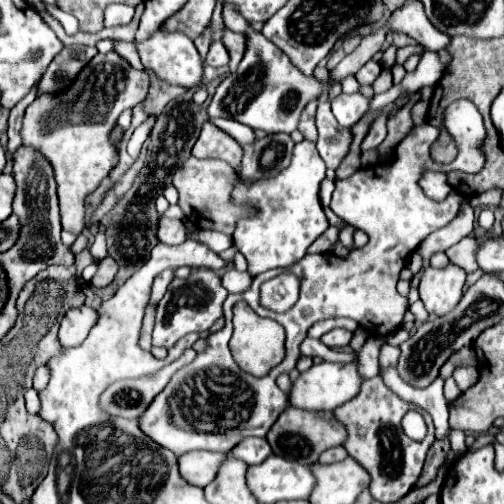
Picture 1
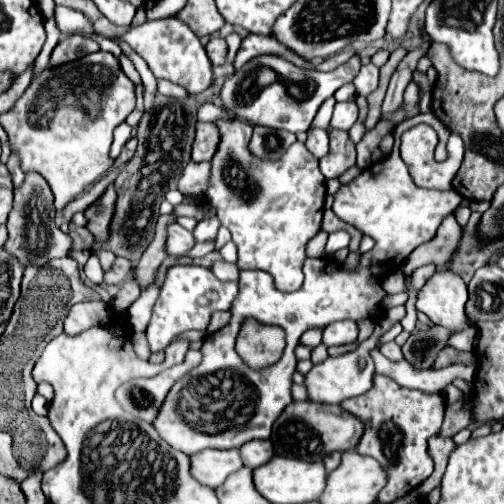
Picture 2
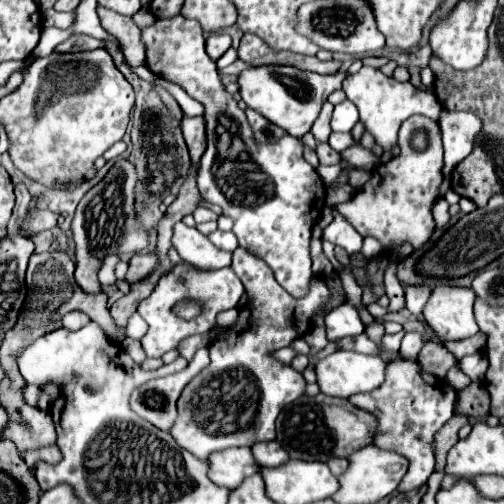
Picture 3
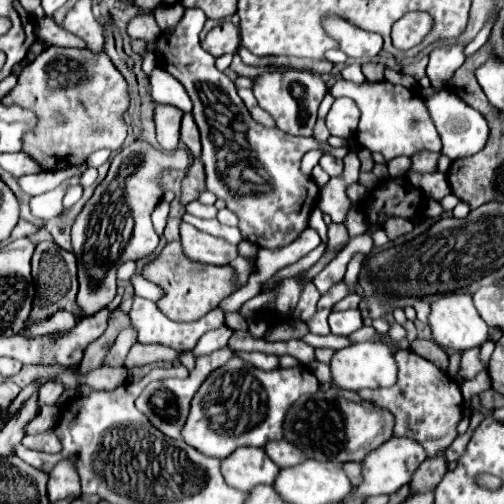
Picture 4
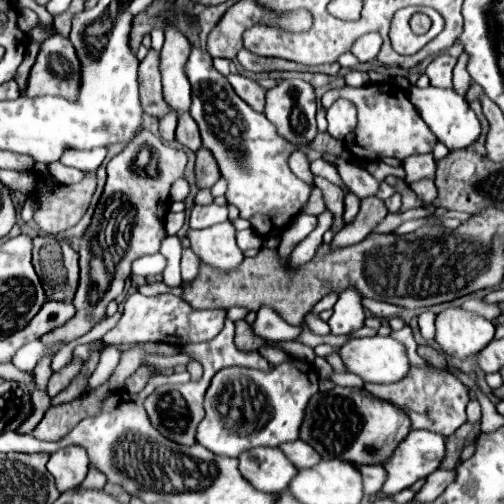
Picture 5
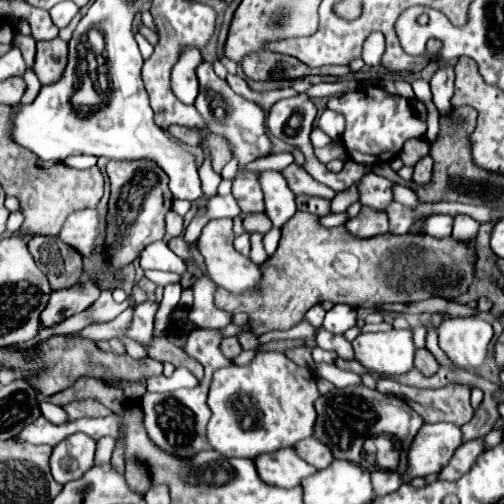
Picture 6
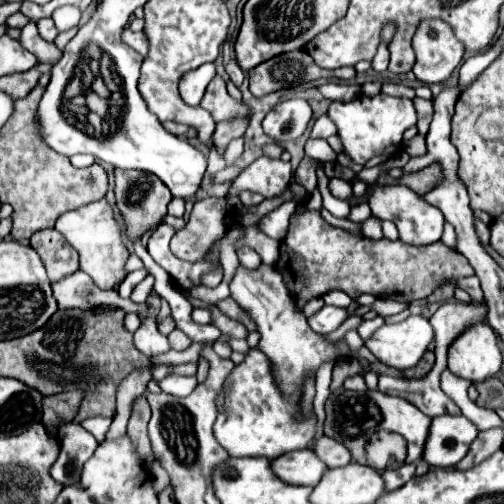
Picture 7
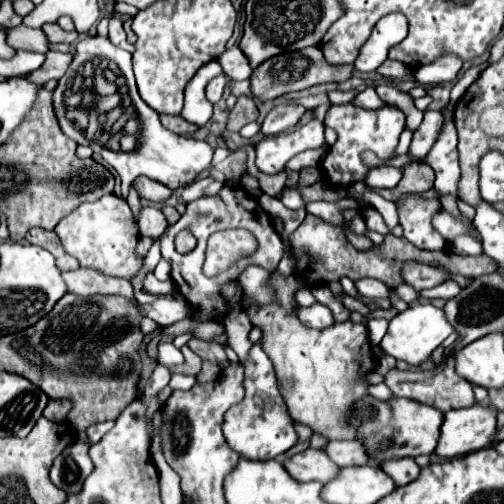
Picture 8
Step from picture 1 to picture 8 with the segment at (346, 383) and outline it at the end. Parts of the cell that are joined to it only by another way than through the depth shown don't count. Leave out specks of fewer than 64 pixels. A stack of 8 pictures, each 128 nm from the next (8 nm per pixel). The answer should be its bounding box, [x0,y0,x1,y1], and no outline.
[380,302,454,364]

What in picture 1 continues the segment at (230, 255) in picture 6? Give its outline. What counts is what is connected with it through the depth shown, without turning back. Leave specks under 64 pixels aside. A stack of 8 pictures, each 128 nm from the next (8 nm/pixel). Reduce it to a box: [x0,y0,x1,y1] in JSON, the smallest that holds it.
[158,218,252,294]

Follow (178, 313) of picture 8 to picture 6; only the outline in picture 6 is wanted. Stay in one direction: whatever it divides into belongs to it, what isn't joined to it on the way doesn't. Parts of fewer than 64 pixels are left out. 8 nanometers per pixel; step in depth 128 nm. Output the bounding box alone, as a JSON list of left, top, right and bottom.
[40,280,100,326]

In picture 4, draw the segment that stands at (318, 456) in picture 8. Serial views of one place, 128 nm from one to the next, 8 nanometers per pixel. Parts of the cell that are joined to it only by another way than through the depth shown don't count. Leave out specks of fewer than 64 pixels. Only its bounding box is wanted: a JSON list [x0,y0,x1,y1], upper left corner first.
[222,448,280,492]

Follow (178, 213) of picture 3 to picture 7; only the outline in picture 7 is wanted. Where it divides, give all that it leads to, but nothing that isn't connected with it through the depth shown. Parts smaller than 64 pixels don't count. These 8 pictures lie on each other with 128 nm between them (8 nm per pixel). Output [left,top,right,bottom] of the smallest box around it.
[214,118,248,150]

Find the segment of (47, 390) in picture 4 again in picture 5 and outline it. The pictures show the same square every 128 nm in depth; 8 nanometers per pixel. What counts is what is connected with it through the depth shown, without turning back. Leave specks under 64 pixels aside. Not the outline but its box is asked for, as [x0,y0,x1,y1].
[48,356,84,396]

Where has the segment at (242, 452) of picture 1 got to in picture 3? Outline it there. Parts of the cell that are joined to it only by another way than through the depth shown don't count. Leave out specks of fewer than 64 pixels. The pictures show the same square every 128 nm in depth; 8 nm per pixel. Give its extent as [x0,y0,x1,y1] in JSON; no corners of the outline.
[252,440,290,466]

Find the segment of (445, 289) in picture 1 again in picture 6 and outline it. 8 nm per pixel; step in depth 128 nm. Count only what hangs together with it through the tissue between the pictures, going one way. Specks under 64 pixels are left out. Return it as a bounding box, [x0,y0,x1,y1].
[438,318,492,370]

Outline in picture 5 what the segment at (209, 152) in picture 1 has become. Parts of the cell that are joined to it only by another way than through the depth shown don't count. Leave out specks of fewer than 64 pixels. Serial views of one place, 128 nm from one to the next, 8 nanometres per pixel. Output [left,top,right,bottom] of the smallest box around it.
[176,112,202,150]

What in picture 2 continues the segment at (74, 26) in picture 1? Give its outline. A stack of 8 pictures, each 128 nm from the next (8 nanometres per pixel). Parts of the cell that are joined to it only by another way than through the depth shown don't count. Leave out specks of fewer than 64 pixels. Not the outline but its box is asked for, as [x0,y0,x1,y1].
[84,36,122,58]

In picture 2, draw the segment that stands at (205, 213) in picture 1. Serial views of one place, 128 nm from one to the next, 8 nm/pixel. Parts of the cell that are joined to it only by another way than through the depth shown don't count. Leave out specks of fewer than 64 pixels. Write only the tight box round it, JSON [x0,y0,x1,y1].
[178,162,208,198]

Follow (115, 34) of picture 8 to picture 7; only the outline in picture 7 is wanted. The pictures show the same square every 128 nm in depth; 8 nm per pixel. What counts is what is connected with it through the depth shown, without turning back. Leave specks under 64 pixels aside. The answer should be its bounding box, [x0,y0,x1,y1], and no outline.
[122,28,146,56]

